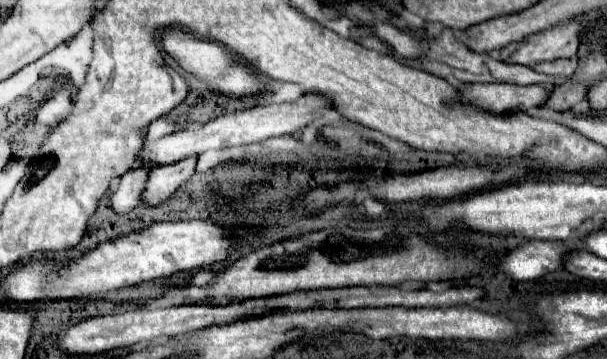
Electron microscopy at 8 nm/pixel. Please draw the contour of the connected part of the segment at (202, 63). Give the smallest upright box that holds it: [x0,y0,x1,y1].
[158,26,268,98]

